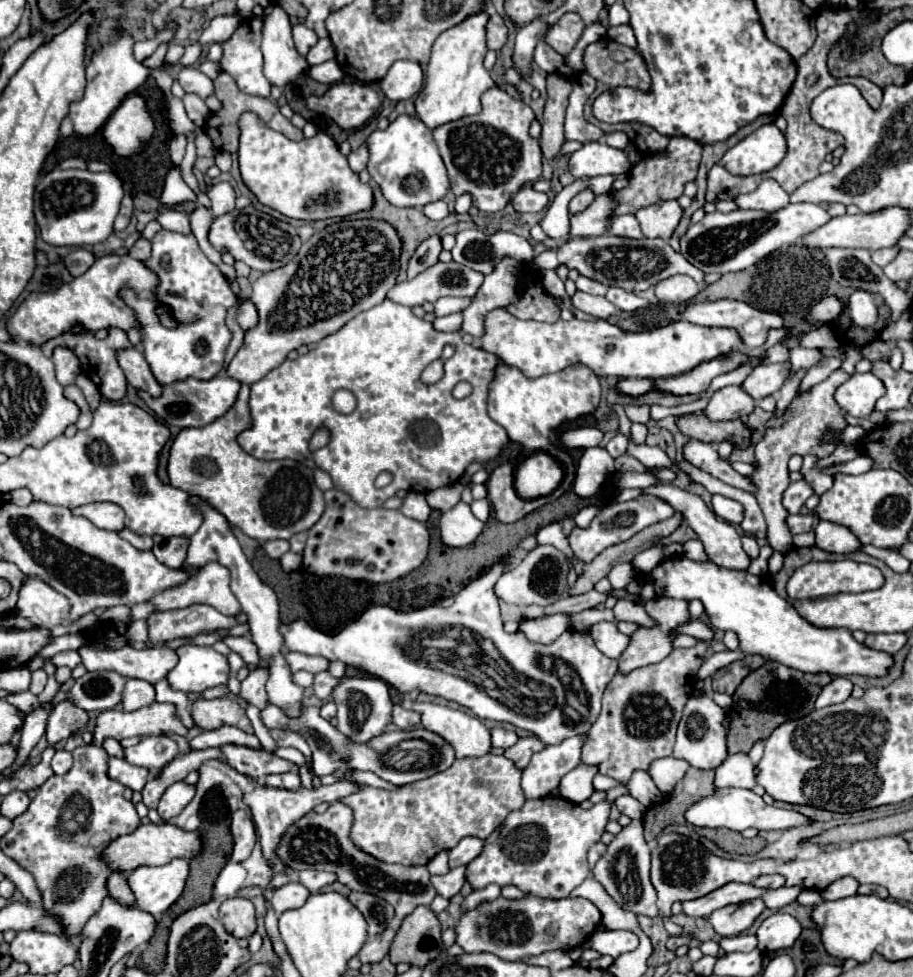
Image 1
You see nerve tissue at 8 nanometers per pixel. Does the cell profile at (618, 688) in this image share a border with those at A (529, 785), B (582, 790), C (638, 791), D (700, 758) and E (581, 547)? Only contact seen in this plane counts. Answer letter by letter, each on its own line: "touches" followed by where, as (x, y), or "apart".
A: touches (581, 751)
B: touches (590, 765)
C: touches (633, 773)
D: touches (678, 724)
E: apart

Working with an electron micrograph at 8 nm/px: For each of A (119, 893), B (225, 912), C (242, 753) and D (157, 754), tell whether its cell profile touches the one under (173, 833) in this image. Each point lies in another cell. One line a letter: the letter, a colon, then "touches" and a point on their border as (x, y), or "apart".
A: touches (119, 872)
B: apart
C: apart
D: apart

